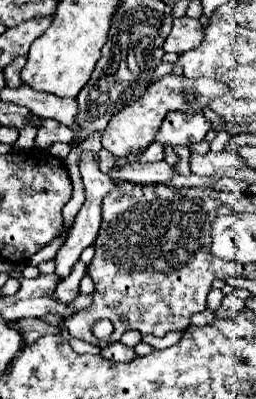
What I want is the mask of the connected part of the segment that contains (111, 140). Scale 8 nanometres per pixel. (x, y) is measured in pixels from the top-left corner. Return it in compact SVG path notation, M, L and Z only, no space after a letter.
M166 74L164 78L152 82L134 104L124 106L118 114L110 118L102 134L102 146L116 156L126 156L132 148L148 148L168 112L202 112L210 104L210 100L220 98L226 92L228 86L214 78L186 78Z

